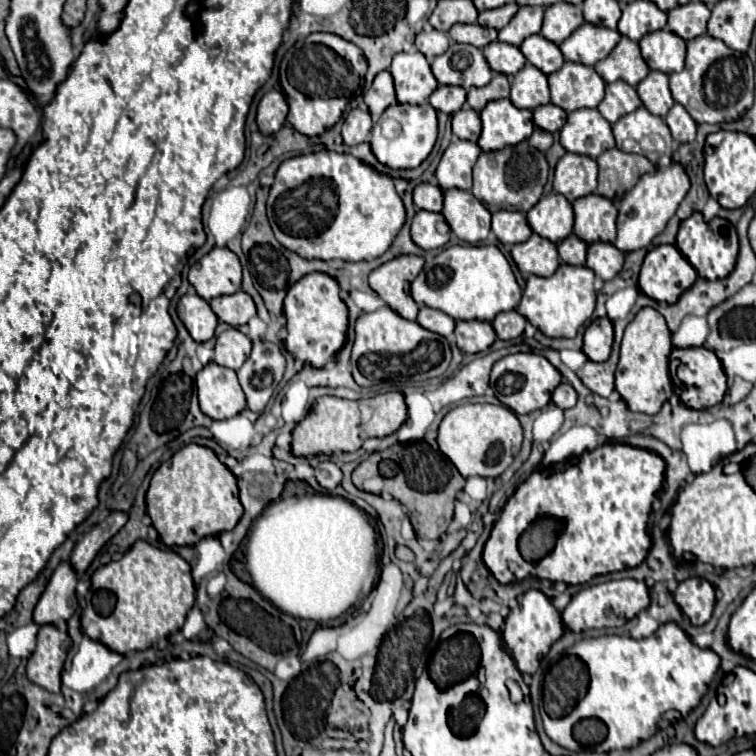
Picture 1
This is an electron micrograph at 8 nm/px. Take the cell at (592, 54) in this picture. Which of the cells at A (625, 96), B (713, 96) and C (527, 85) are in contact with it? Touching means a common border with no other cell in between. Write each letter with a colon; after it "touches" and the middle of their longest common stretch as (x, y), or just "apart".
A: apart
B: apart
C: apart

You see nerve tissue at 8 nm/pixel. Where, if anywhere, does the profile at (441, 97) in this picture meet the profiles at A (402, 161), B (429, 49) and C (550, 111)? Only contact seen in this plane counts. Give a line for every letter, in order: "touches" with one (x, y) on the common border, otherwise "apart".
A: touches (432, 106)
B: apart
C: apart

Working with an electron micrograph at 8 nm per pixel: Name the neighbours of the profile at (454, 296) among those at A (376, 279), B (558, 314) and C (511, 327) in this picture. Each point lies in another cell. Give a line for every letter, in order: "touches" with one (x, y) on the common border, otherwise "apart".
A: touches (411, 283)
B: touches (520, 299)
C: touches (502, 312)

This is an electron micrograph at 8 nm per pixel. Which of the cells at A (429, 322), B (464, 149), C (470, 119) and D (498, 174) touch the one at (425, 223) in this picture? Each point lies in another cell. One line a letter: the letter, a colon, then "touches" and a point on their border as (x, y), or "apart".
A: apart
B: apart
C: apart
D: apart

